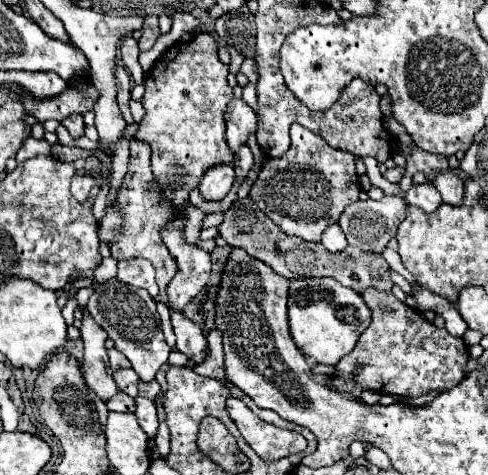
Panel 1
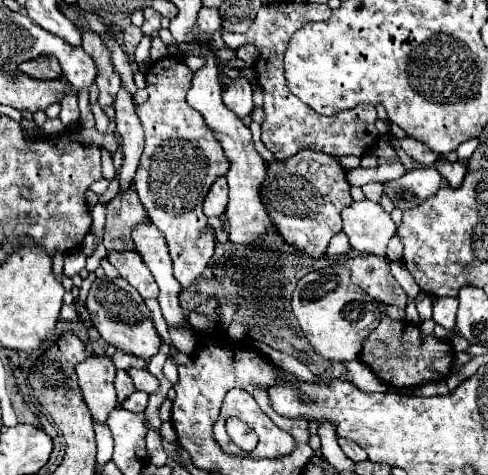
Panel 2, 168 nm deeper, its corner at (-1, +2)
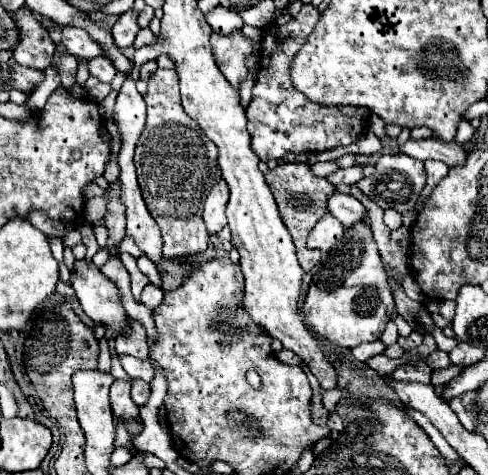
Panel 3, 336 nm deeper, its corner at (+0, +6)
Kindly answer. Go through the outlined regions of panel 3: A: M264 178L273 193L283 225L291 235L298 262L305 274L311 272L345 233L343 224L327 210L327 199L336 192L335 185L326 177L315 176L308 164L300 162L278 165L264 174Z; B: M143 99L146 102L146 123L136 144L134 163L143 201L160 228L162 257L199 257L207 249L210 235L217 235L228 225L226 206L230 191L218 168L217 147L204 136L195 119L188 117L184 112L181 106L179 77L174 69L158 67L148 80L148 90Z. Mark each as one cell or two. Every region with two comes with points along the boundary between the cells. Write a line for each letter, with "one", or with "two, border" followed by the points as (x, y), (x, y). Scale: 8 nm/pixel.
A: two, border (327, 214), (314, 224), (305, 240), (305, 245), (308, 248), (317, 249), (324, 254)
B: two, border (221, 180), (210, 190), (203, 202), (201, 216), (203, 224), (210, 234)

